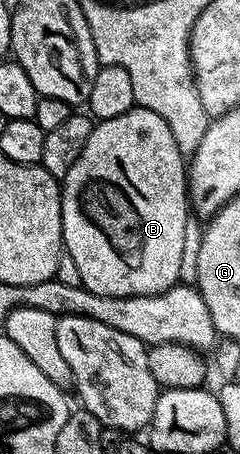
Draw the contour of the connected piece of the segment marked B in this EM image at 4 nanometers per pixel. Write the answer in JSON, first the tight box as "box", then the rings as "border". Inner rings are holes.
{"box":[61,106,189,297],"border":[[[133,106],[121,117],[109,117],[98,120],[89,133],[89,141],[85,141],[85,149],[81,149],[81,157],[73,161],[73,169],[61,181],[63,204],[63,245],[65,254],[73,257],[73,265],[77,265],[79,282],[93,293],[105,297],[133,297],[134,295],[156,295],[179,283],[181,273],[181,253],[185,249],[185,229],[189,222],[188,166],[181,149],[177,149],[177,141],[173,141],[173,132],[169,125],[153,109]]]}

